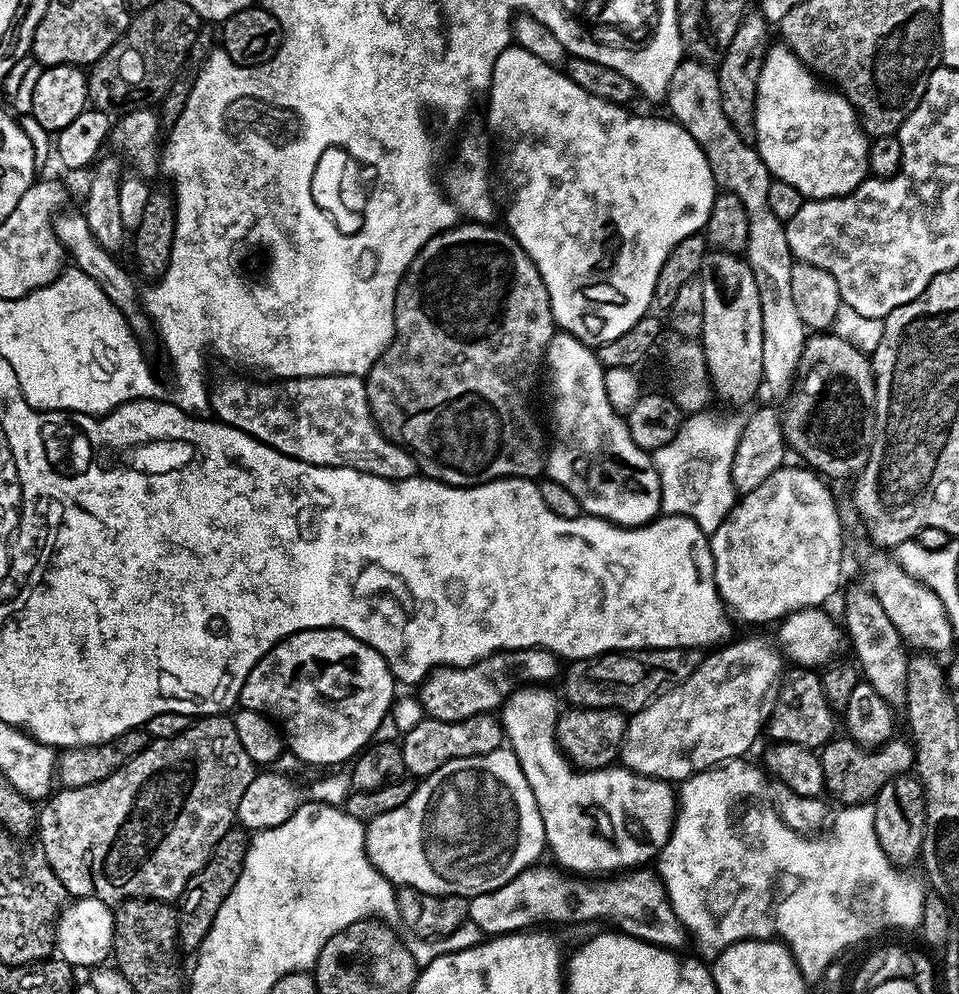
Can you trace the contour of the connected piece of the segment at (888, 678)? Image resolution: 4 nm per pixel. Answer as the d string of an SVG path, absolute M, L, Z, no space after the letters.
M867 587L850 589L844 604L842 624L846 629L850 648L852 644L853 650L856 651L854 660L860 666L863 679L870 686L874 686L874 690L878 690L878 694L882 694L882 698L886 698L888 704L903 705L906 698L906 670L909 657L903 637L886 616L886 610L882 610L882 602L878 602L878 598Z

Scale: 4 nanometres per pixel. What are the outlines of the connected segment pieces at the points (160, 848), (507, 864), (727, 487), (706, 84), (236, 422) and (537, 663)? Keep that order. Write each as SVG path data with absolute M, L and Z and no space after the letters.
M228 714L201 716L195 722L189 723L188 728L182 730L182 734L178 734L174 738L162 738L149 742L146 750L142 750L142 754L130 758L121 768L114 770L114 774L110 774L110 778L102 778L102 782L94 782L94 786L60 788L53 791L43 801L38 812L38 833L40 832L38 844L44 849L44 857L48 859L49 866L52 867L54 874L62 882L69 897L92 897L107 902L135 900L137 898L176 902L183 897L184 889L187 888L190 878L194 874L198 874L198 870L202 870L206 858L210 858L216 843L227 832L233 831L236 824L238 802L242 802L242 794L246 794L246 786L250 786L253 775L252 759L250 754L246 754L242 742L238 739L238 730L234 730L232 716Z
M507 746L490 754L454 758L438 766L413 787L410 798L398 810L386 810L386 814L367 821L364 845L370 862L393 885L415 888L421 883L420 876L424 876L422 890L426 894L469 898L506 886L510 878L533 867L546 852L544 823L538 802L534 802L534 790L530 790L518 758Z
M713 410L693 412L681 423L678 434L657 448L654 463L660 479L660 506L667 515L688 516L706 533L722 526L736 504L738 493L732 481L734 450L742 438L744 420L719 416Z
M685 58L674 70L674 78L670 78L670 86L666 97L666 105L672 113L671 119L680 124L698 142L702 154L706 154L706 162L710 166L712 176L716 179L717 185L723 191L738 194L742 198L742 206L746 206L746 218L750 224L750 238L746 249L746 259L750 270L754 274L754 282L758 282L758 298L762 302L762 374L764 375L763 387L769 388L776 396L787 397L794 387L796 371L802 358L806 329L802 318L794 303L794 297L790 290L790 274L794 257L790 250L790 242L786 242L785 221L774 218L770 211L770 201L767 196L770 194L770 186L773 177L769 176L768 168L762 162L762 158L756 152L755 147L749 141L744 140L730 126L730 118L722 114L722 98L720 97L720 78L715 67L701 64L699 60Z
M232 376L229 380L220 380L210 388L210 408L214 413L215 419L222 424L229 424L238 430L242 430L246 434L250 434L255 440L261 440L264 444L270 445L274 450L278 450L282 454L286 454L295 460L302 462L310 462L317 464L323 468L353 468L359 472L366 474L374 474L378 478L386 478L387 480L405 480L411 476L417 475L418 465L416 459L401 448L399 444L393 440L387 440L380 432L380 427L376 425L376 419L372 417L372 411L368 405L368 395L366 394L366 386L364 380L359 376L299 376L293 380L276 380L268 382L272 384L255 384L252 380L239 380L238 377Z
M516 648L513 652L496 652L485 660L464 668L441 666L432 669L418 688L418 699L427 719L460 722L499 709L508 695L525 686L544 686L561 675L562 660L545 648Z

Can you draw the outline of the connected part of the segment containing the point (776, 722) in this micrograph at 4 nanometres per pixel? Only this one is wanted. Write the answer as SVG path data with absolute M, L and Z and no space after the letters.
M799 666L791 670L793 672L789 671L775 689L774 699L771 701L770 711L766 716L766 732L772 735L771 739L777 744L790 742L819 750L837 735L837 709L826 698L826 690L822 688L819 671Z

